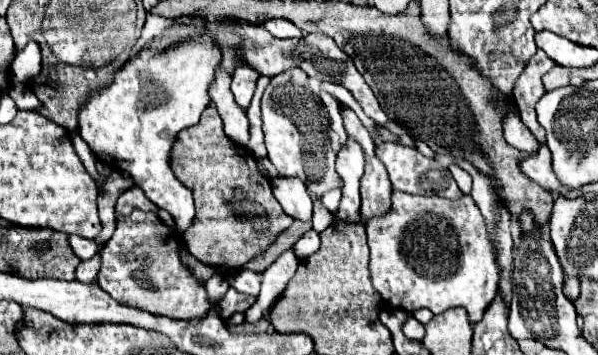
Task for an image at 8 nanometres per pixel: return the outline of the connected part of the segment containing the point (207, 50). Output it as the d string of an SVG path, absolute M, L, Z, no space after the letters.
M191 37L163 53L143 49L123 69L115 73L109 89L93 93L79 111L79 135L91 147L95 157L131 175L133 183L143 189L145 197L159 209L165 209L181 232L195 217L191 191L175 177L171 169L171 149L181 129L199 123L203 109L209 105L207 87L219 63L219 47L207 37Z

